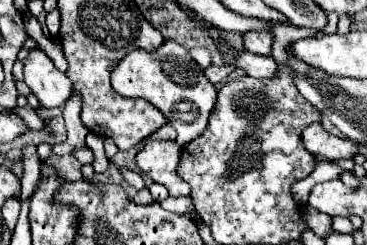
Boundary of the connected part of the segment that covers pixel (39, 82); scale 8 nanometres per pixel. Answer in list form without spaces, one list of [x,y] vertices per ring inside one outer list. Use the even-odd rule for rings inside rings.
[[[38,48],[30,50],[24,60],[24,82],[44,108],[62,106],[72,96],[72,84],[68,76],[52,64],[52,60]]]

